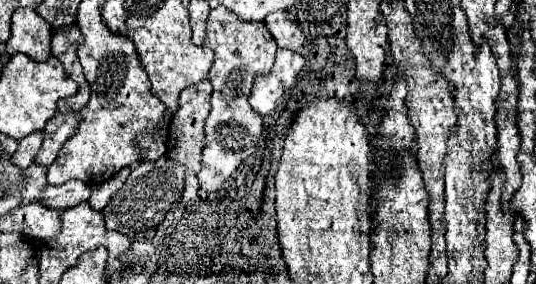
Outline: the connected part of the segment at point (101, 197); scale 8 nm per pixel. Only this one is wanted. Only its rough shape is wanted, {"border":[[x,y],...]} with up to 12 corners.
{"border":[[131,168],[107,182],[93,186],[91,204],[93,210],[103,210],[109,200],[121,190]]}

